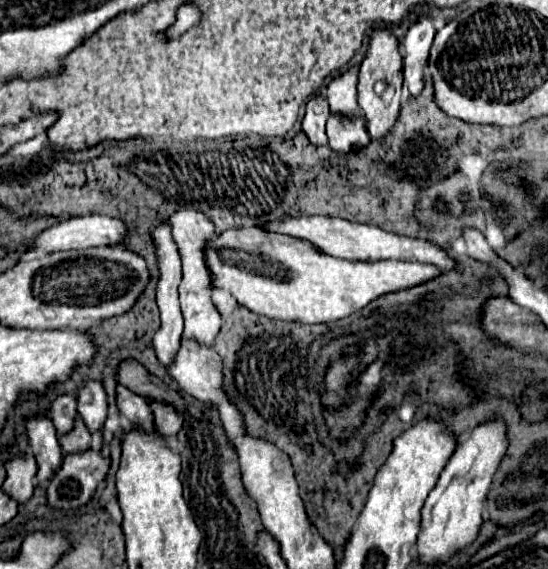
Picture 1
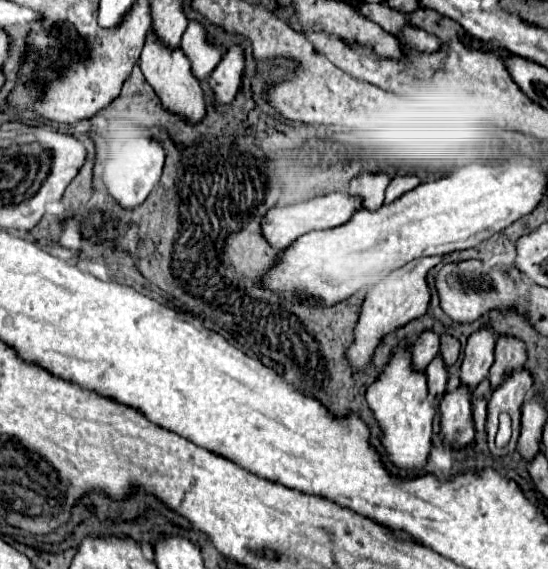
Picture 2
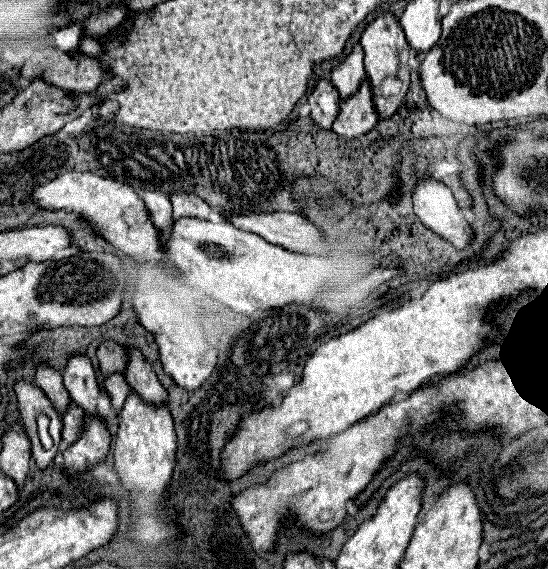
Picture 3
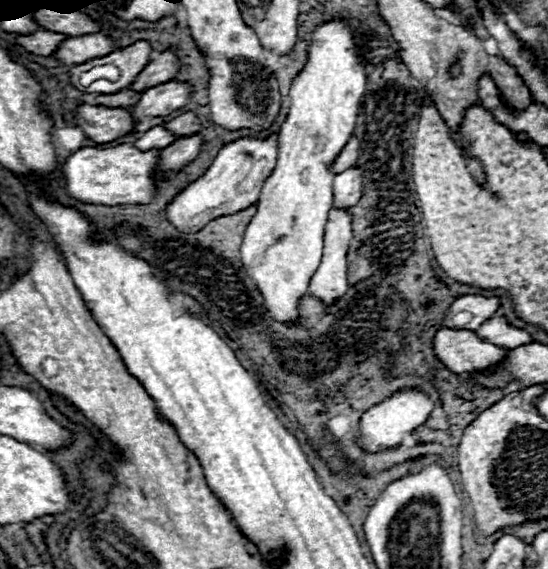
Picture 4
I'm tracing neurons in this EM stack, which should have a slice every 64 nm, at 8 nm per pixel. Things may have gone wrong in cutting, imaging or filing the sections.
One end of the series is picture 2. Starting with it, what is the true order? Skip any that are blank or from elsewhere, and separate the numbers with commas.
2, 4, 3, 1

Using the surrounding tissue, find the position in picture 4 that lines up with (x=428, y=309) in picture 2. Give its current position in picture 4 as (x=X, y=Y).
(x=230, y=135)

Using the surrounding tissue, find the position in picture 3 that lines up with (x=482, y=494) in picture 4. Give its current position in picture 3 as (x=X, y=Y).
(x=507, y=103)

